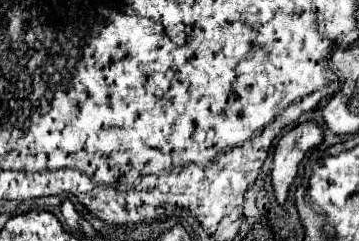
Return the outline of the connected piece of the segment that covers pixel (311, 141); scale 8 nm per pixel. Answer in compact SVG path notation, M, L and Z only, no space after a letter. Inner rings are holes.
M315 120L301 122L293 126L275 146L275 158L273 158L273 188L275 196L281 204L287 202L289 186L293 184L299 162L303 160L305 152L319 146L323 142L323 130Z

